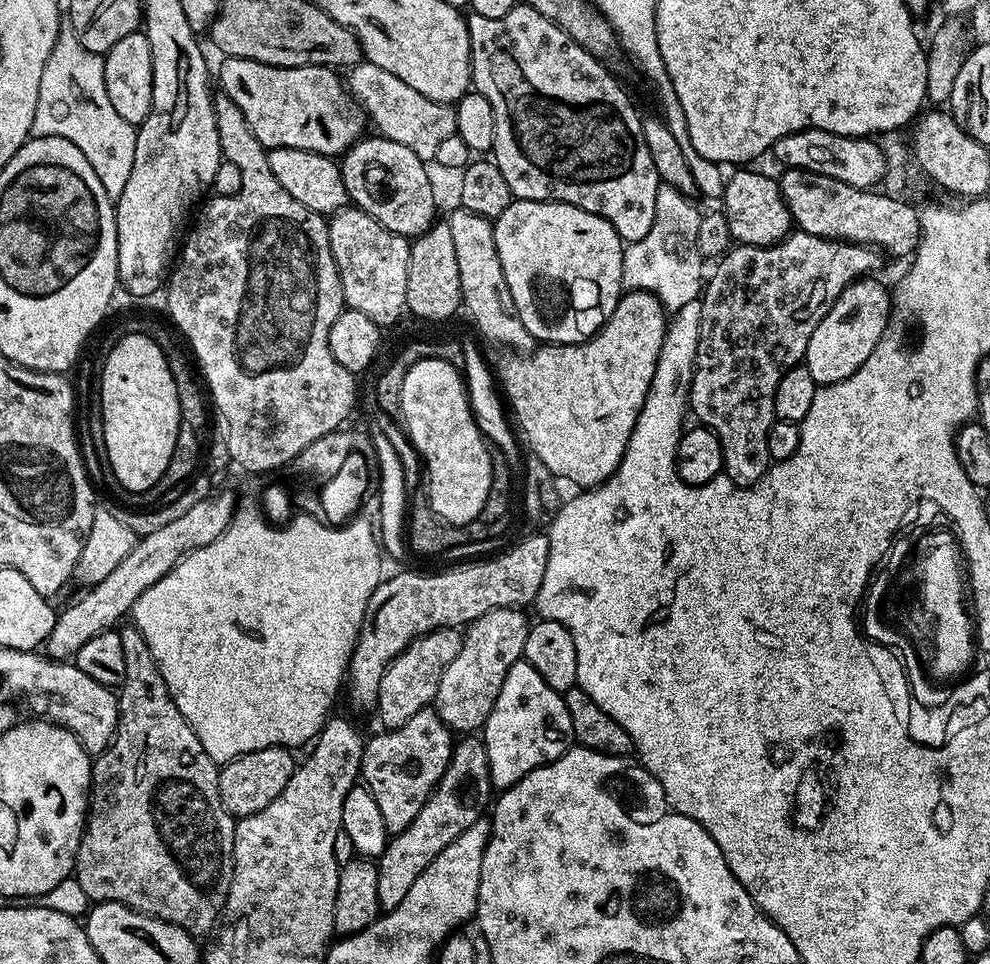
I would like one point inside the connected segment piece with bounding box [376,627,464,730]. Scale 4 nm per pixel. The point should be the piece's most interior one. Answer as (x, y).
(409, 684)

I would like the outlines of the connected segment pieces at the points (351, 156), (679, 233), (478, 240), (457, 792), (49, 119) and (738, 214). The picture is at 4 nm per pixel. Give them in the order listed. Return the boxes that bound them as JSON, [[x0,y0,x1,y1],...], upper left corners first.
[[339,134,437,238],[622,183,704,312],[446,206,534,353],[376,734,494,909],[32,30,136,202],[722,170,793,246]]

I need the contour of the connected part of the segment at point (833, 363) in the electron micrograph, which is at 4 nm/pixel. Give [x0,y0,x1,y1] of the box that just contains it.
[803,277,894,386]

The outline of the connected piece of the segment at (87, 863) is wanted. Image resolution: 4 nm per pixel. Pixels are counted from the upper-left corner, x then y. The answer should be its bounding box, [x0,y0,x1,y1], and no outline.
[74,623,236,938]

